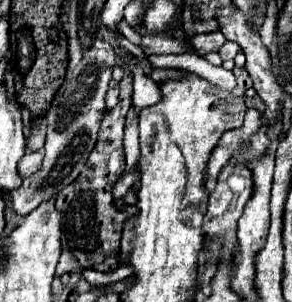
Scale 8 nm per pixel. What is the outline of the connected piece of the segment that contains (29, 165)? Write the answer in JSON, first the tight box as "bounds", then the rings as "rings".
{"bounds":[17,151,43,177],"rings":[[[41,151],[23,155],[23,159],[21,159],[19,165],[17,165],[19,175],[21,175],[21,177],[29,177],[29,175],[33,175],[33,173],[41,167],[41,161],[43,161],[43,153],[41,153]]]}

